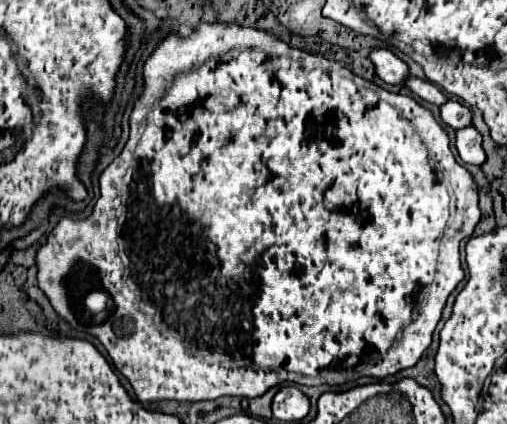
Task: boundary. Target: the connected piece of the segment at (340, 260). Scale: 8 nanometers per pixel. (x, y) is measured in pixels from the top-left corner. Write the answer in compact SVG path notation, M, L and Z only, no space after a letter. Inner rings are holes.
M202 23L190 35L168 33L146 59L142 75L144 89L130 113L130 139L122 153L100 173L100 199L96 201L92 215L80 221L58 221L46 243L36 251L38 287L48 297L54 311L72 327L90 327L90 335L104 345L116 369L130 381L142 403L198 403L224 395L254 399L284 381L338 387L360 377L384 379L416 365L422 353L430 347L432 333L442 317L448 295L464 279L460 241L472 235L482 215L476 181L454 159L450 137L434 119L430 109L408 95L390 93L376 83L354 75L338 61L294 49L268 31L242 27L238 23ZM154 85L164 87L162 97L158 97ZM126 149L132 149L130 161L124 159ZM250 171L254 171L254 179L248 183ZM256 171L272 171L272 175L266 179L260 175L256 179ZM120 237L128 247L126 263L118 257ZM90 265L98 269L100 285L116 303L116 311L114 315L108 315L106 323L100 321L100 315L92 315L82 307L84 297L92 287L96 289L96 281L90 281Z

